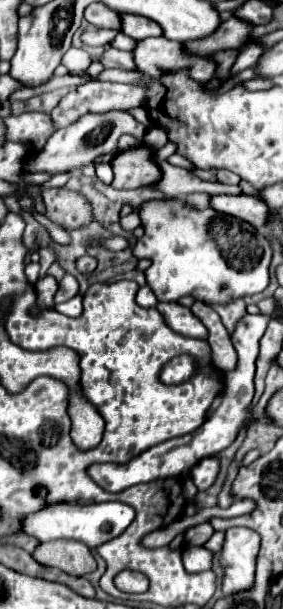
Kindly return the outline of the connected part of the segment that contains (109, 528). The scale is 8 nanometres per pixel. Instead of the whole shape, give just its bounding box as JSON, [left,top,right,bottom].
[22,503,134,551]

